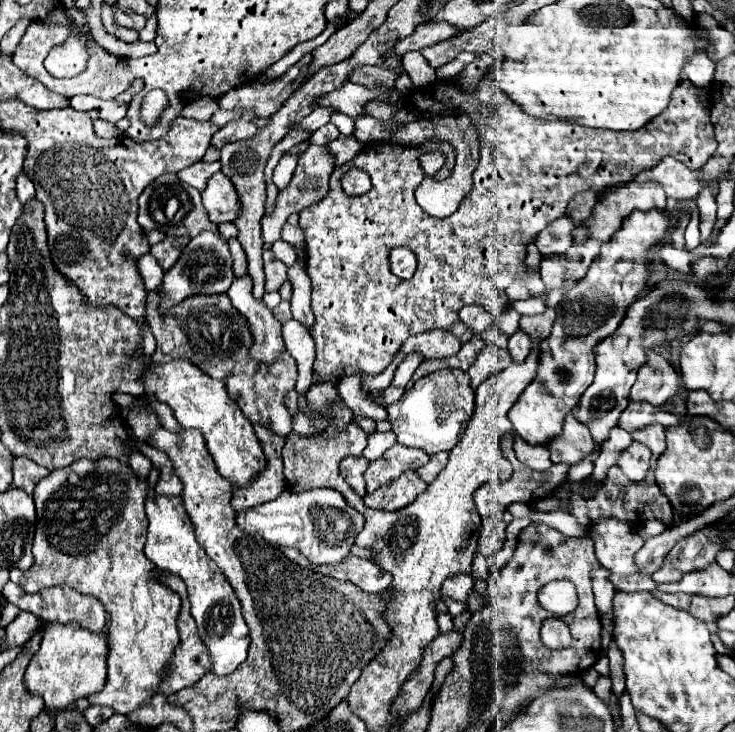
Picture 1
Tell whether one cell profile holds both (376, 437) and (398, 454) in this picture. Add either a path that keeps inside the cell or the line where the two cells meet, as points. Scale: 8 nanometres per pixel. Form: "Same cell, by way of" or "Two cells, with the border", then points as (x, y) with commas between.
Two cells, with the border (369, 461), (378, 460), (379, 458), (381, 458), (381, 456), (383, 456), (383, 454), (389, 448), (391, 448), (393, 444), (396, 443)

